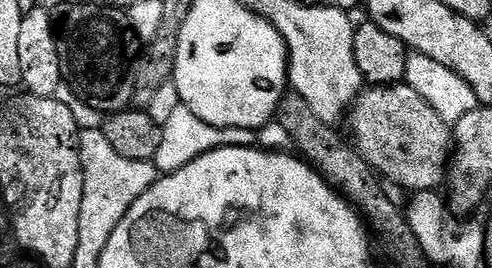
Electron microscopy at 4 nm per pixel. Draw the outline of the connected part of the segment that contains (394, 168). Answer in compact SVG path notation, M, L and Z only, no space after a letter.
M411 85L364 88L349 110L349 121L350 117L350 140L384 182L392 181L412 195L438 190L448 180L449 162L453 157L452 126L442 121Z

